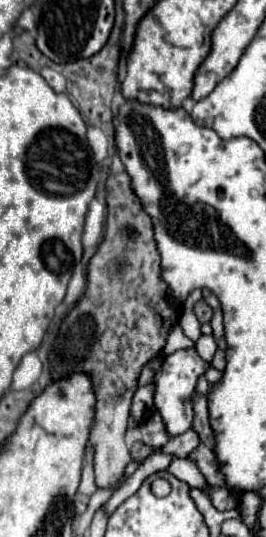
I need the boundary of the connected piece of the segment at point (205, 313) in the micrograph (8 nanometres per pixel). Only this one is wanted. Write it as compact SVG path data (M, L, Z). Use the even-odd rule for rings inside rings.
M201 299L199 303L195 303L195 307L193 307L193 313L197 315L197 319L201 321L201 323L209 323L211 321L211 315L213 315L213 311L211 311L211 307Z

